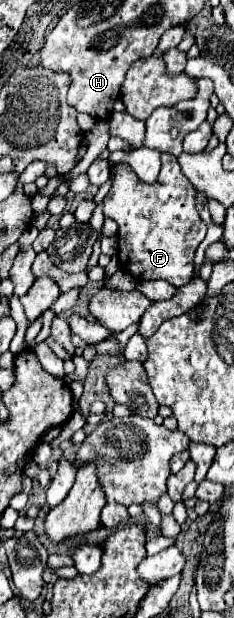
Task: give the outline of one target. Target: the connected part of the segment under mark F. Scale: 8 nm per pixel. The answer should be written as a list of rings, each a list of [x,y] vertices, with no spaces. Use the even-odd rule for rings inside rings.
[[[162,153],[162,169],[154,183],[144,183],[138,175],[126,165],[118,163],[112,171],[112,189],[104,197],[104,215],[112,217],[118,223],[118,259],[120,267],[126,269],[134,281],[152,281],[166,279],[174,287],[182,287],[192,279],[194,273],[194,251],[206,237],[206,223],[200,219],[196,211],[196,191],[184,173],[180,171],[180,163],[174,155]]]

